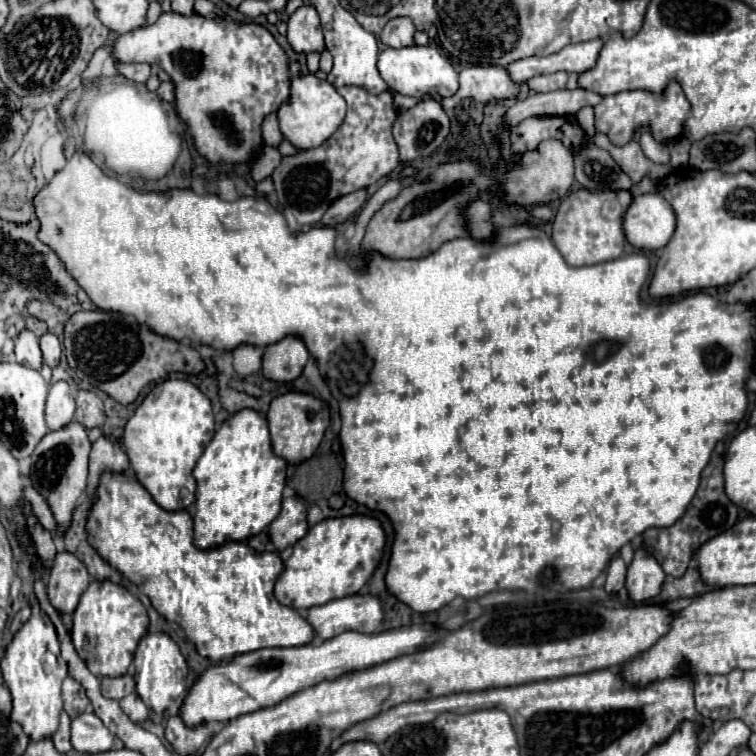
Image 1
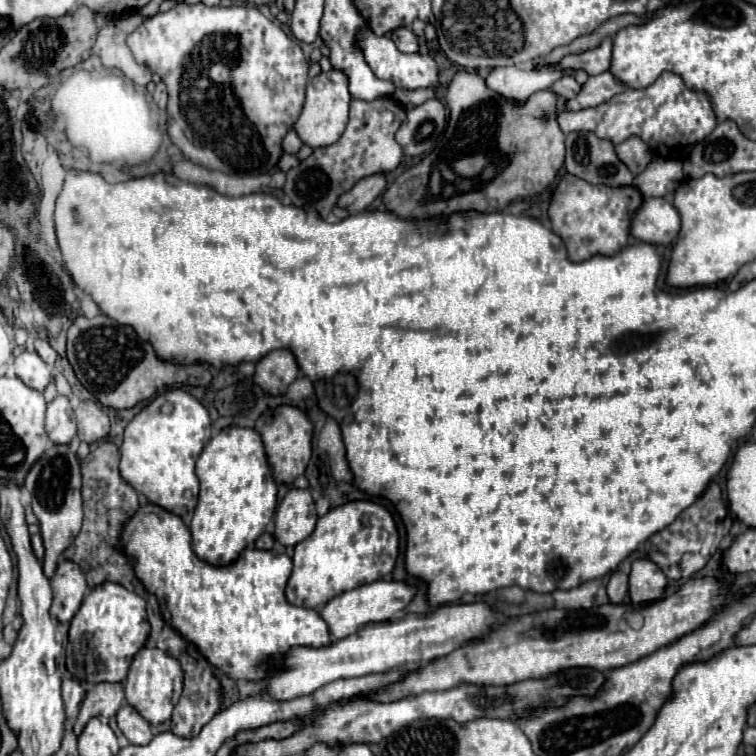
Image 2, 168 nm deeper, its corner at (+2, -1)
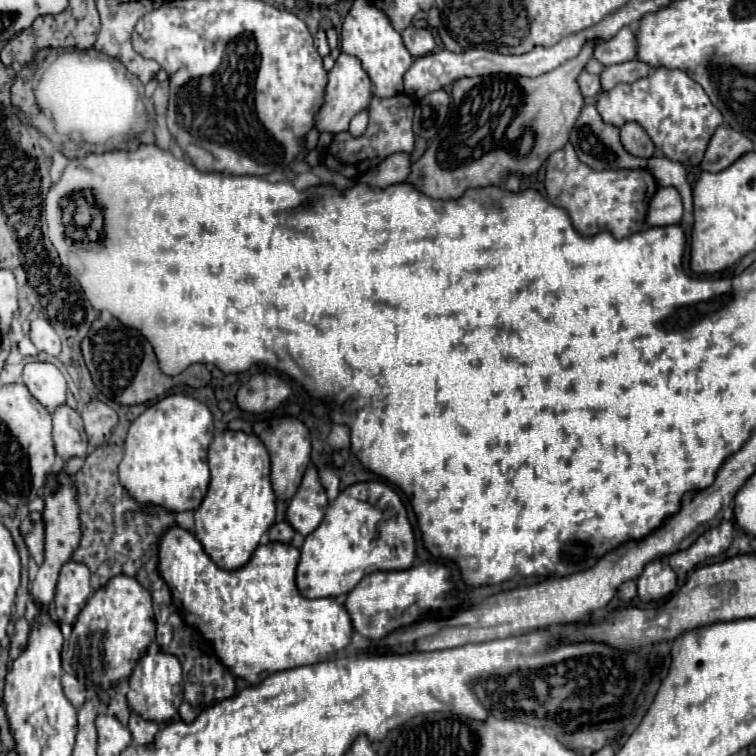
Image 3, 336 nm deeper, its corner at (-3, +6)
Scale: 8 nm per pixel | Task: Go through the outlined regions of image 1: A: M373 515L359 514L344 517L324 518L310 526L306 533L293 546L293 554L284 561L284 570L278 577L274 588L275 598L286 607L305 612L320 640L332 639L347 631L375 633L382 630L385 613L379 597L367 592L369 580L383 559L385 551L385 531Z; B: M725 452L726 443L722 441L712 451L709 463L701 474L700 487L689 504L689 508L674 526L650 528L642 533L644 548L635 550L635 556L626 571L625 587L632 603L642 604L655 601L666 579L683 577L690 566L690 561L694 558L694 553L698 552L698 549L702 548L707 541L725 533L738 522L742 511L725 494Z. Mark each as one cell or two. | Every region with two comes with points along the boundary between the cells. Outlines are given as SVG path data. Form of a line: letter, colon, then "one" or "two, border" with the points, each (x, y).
A: two, border (366, 591), (362, 590), (359, 593), (340, 596), (322, 604), (311, 606), (304, 611)
B: two, border (643, 548), (657, 561), (667, 578)

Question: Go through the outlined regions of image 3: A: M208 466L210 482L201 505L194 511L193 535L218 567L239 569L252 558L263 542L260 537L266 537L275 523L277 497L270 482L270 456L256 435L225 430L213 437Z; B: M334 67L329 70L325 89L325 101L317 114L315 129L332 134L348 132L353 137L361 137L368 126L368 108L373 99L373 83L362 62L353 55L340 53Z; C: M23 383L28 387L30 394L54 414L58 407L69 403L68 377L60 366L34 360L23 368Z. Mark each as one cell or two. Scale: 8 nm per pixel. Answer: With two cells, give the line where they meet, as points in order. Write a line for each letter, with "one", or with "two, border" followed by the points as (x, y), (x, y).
A: one
B: two, border (367, 110), (360, 110), (349, 121), (348, 131)
C: one

